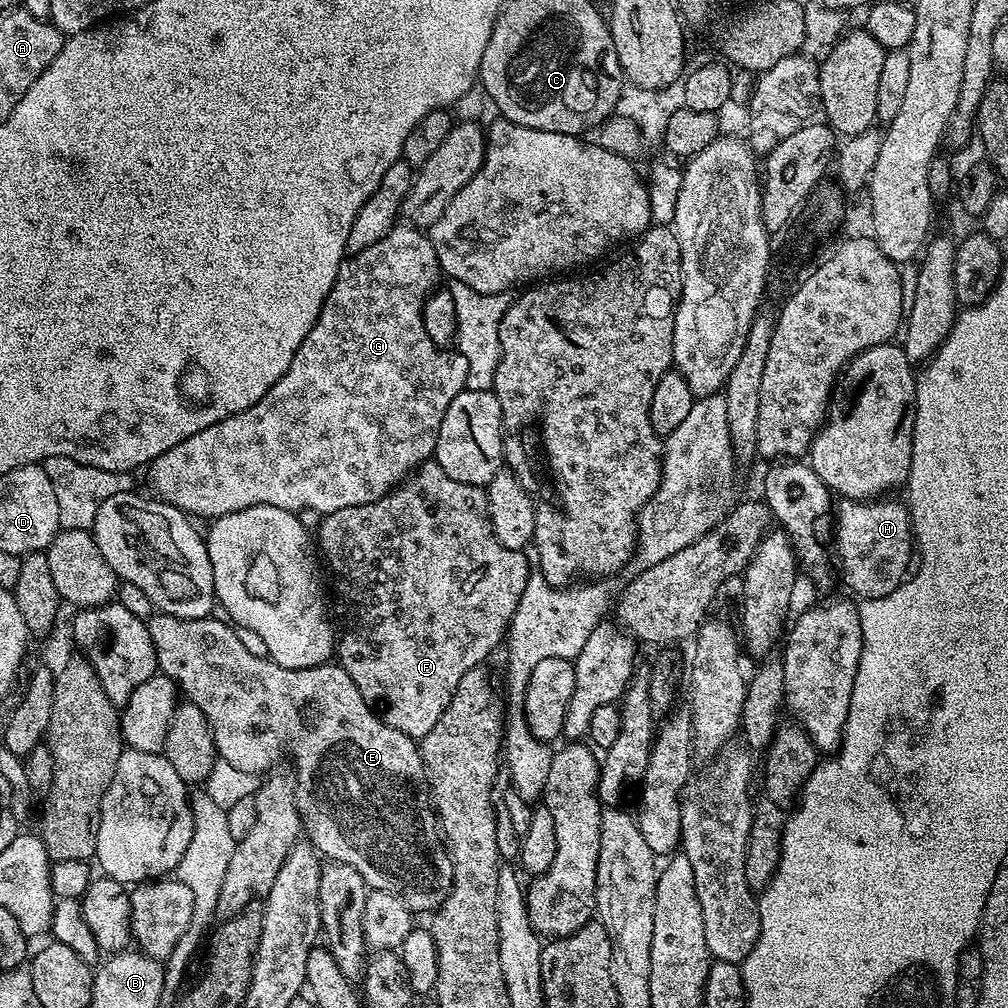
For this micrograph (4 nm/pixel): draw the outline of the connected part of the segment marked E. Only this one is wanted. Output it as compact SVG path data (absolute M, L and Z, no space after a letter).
M160 612L149 616L146 623L150 630L150 638L156 647L157 669L163 675L176 681L179 691L183 695L184 692L188 695L185 696L187 703L198 706L198 710L202 710L202 714L206 714L206 722L210 722L210 730L216 743L217 757L230 762L230 766L234 766L234 770L264 774L275 769L279 765L276 763L289 752L292 755L293 766L291 765L291 767L294 769L296 778L296 809L300 815L302 832L307 839L312 841L312 845L315 846L321 857L337 864L354 866L354 870L358 870L358 874L362 874L369 889L394 893L412 909L413 913L435 913L452 888L452 858L448 855L448 849L442 843L441 837L434 827L434 820L430 815L429 805L426 803L426 773L417 741L402 734L402 730L394 730L394 726L386 726L386 722L382 722L380 717L372 711L372 707L365 702L362 694L358 694L358 686L354 686L350 674L346 674L346 670L341 668L339 663L329 662L309 668L283 668L278 666L278 662L269 660L267 656L250 654L250 650L246 650L246 646L242 646L242 641L238 639L236 628L232 624L223 624L212 619L211 616L179 620L171 616L169 612Z

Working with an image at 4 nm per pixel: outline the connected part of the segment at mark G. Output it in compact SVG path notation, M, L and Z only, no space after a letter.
M415 226L392 228L390 234L382 238L382 242L374 242L374 246L366 246L366 250L345 259L338 270L338 278L334 278L334 286L318 314L318 322L310 330L310 334L306 334L302 346L298 346L294 362L290 362L290 370L286 370L286 374L282 374L282 378L278 378L278 382L274 382L268 393L258 402L254 402L254 406L222 422L214 422L214 426L206 426L206 430L198 430L198 434L178 442L178 446L166 450L166 454L158 454L158 458L154 458L146 468L148 484L152 487L151 495L157 500L163 500L165 504L172 504L189 517L215 518L246 510L250 506L278 506L282 510L295 513L309 508L327 514L334 510L346 510L346 506L366 506L392 491L404 477L411 476L418 465L435 453L442 418L446 418L450 402L454 402L454 398L458 398L458 394L465 391L466 358L462 358L458 350L441 350L437 344L430 342L429 336L426 335L426 326L422 326L422 310L426 298L436 291L441 280L438 254L432 241Z

